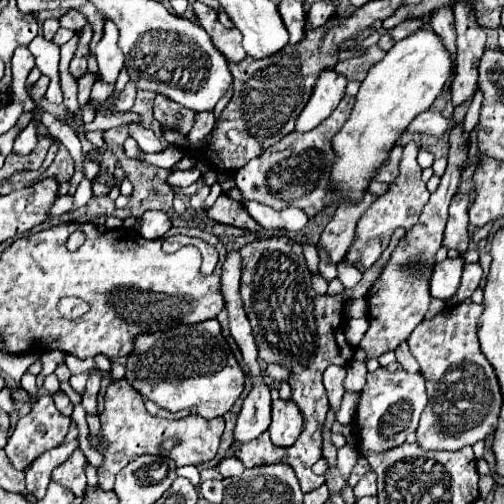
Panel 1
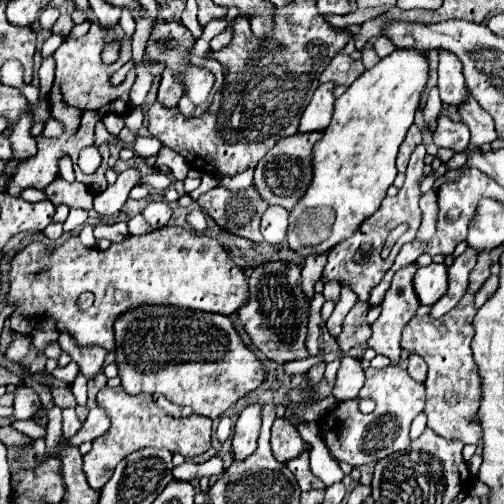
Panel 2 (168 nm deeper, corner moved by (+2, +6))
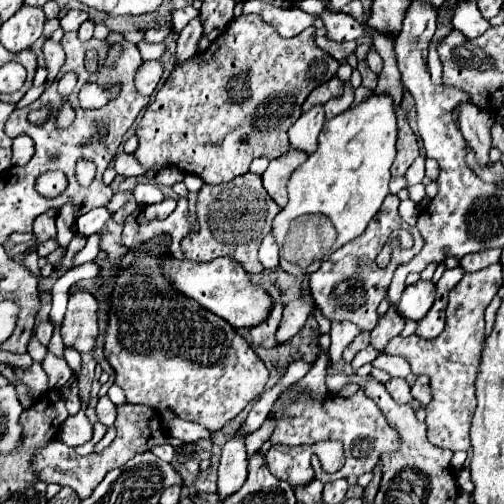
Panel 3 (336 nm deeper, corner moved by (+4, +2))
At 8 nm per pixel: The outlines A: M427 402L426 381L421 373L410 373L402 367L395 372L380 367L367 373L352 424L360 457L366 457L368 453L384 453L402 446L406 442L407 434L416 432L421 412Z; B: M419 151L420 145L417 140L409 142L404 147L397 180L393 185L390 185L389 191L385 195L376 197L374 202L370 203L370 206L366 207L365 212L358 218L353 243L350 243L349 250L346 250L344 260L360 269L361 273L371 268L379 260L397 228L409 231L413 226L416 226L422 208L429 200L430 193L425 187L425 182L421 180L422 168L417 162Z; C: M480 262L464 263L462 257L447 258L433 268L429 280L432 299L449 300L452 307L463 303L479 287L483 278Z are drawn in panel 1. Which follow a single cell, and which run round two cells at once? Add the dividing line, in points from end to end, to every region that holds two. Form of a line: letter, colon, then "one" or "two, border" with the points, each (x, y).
A: one
B: one
C: two, border (464, 263), (460, 283), (451, 298)

